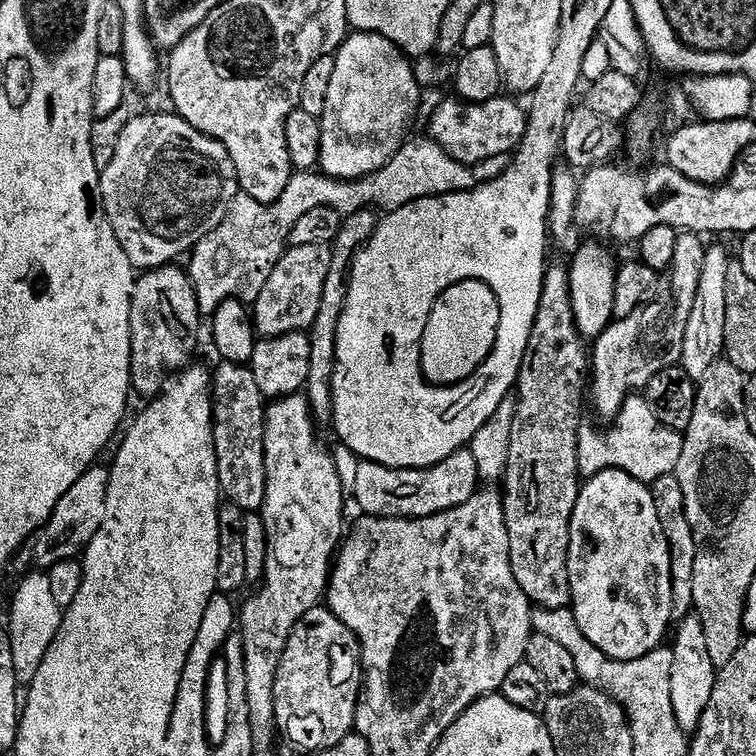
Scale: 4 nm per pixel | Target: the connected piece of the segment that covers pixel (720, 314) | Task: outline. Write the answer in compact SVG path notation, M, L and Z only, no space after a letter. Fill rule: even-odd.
M722 245L707 249L702 262L701 277L698 278L698 298L694 298L694 310L690 310L690 322L686 322L686 338L682 346L680 364L684 373L699 378L710 370L716 360L724 356L726 338L726 278L730 257Z

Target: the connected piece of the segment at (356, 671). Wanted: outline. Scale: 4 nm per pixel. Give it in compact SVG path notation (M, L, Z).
M317 606L309 610L294 626L290 638L286 642L286 650L280 659L278 674L274 682L274 714L276 715L276 727L281 737L286 736L290 743L296 748L301 748L304 752L319 754L330 746L338 746L342 738L353 735L356 726L356 706L362 700L362 653L360 650L360 641L356 639L355 634L333 614L331 608L327 606Z

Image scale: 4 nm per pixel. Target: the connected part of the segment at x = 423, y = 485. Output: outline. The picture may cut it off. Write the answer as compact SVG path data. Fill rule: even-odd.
M470 450L450 454L442 462L429 468L387 468L381 464L357 463L356 473L350 480L350 492L356 495L356 504L364 516L387 516L398 520L417 520L423 516L433 516L470 498L481 487L478 464Z

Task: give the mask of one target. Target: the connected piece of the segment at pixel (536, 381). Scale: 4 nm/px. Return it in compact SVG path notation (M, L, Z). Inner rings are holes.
M549 263L544 270L538 314L530 330L530 342L526 346L520 377L516 379L516 409L513 429L510 430L510 454L502 481L504 521L506 534L510 538L510 566L518 586L522 586L528 599L540 610L567 609L572 598L568 586L568 547L572 511L582 487L578 466L578 442L582 427L580 403L586 400L586 373L590 368L590 356L586 348L584 352L583 343L585 341L576 329L568 268Z

